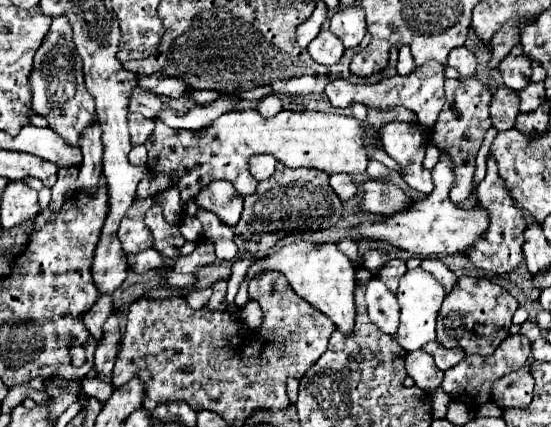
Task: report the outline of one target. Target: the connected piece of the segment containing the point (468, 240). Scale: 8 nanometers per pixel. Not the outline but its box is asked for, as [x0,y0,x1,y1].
[358,153,488,259]

